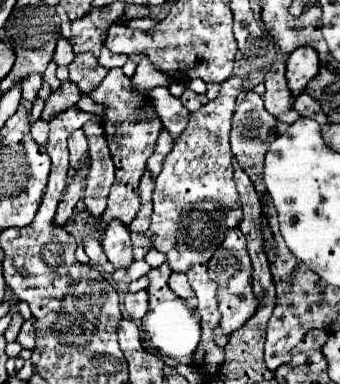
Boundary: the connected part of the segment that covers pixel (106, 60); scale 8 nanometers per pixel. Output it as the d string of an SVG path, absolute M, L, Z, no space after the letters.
M102 44L102 52L100 52L100 56L98 56L98 64L102 64L106 70L110 70L110 68L114 68L114 66L118 66L118 68L120 68L120 66L124 66L124 64L126 64L126 60L128 60L128 56L108 52L106 44Z

